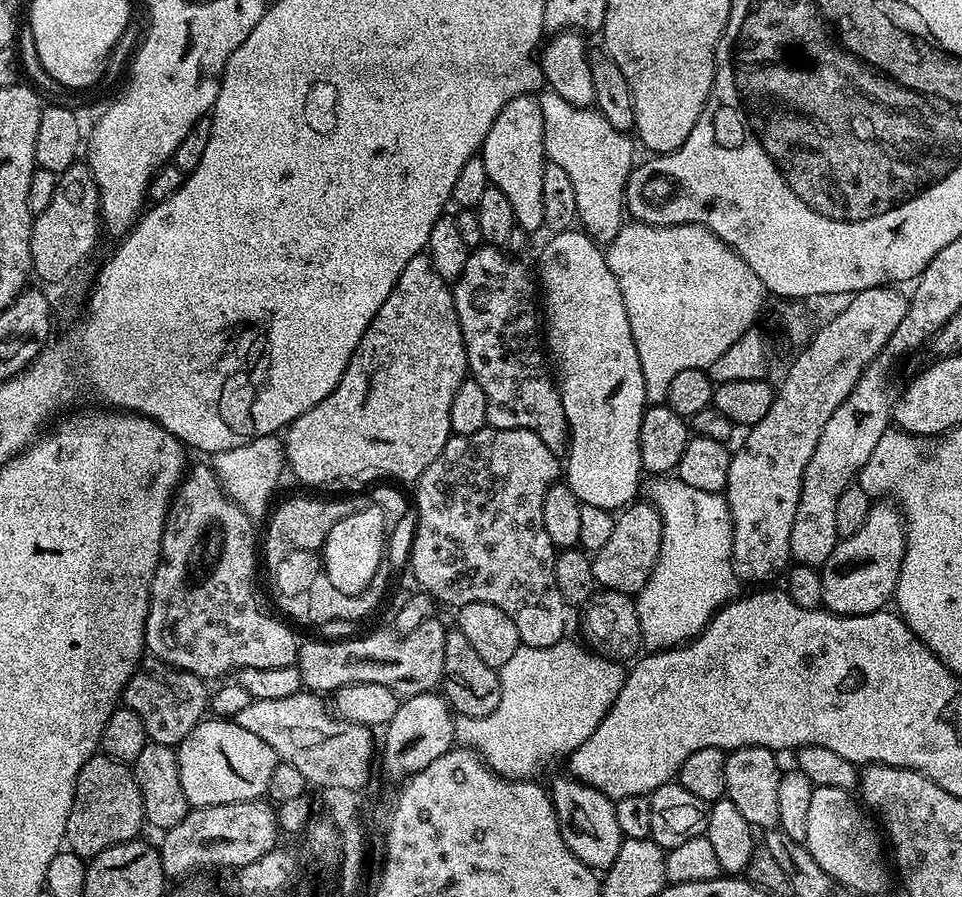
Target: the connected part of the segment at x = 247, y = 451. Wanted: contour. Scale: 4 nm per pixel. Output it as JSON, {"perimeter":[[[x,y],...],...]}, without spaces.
{"perimeter":[[[277,435],[254,439],[244,443],[242,447],[232,447],[230,450],[215,453],[211,457],[210,466],[222,484],[224,492],[248,516],[258,520],[260,516],[267,515],[268,502],[286,466],[283,441]]]}

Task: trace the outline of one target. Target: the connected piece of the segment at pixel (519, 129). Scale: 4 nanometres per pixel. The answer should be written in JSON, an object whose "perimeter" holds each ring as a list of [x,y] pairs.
{"perimeter":[[[532,94],[519,96],[502,106],[498,118],[494,118],[494,126],[490,126],[490,134],[486,134],[482,149],[489,185],[506,194],[514,210],[517,228],[524,228],[529,234],[544,228],[542,174],[546,163],[545,135],[539,99]]]}

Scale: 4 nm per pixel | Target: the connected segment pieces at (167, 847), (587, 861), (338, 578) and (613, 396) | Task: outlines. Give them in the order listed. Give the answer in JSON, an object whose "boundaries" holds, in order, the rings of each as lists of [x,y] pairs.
{"boundaries":[[[[267,799],[230,802],[218,806],[189,807],[178,826],[167,829],[158,841],[165,877],[188,876],[195,868],[239,870],[258,862],[277,847],[276,810]]],[[[563,774],[550,787],[552,804],[556,808],[556,817],[562,838],[566,846],[587,868],[606,870],[618,858],[620,843],[626,839],[622,830],[618,830],[618,814],[611,796],[594,790],[589,784]]],[[[369,506],[342,518],[334,530],[326,538],[322,549],[323,575],[334,582],[342,594],[358,594],[370,586],[374,574],[381,571],[380,559],[384,556],[384,511],[375,506]]],[[[583,230],[557,232],[547,238],[549,240],[540,252],[538,288],[542,293],[546,348],[554,365],[554,379],[560,389],[570,429],[566,482],[574,494],[578,494],[581,504],[620,510],[637,499],[636,491],[642,477],[640,423],[646,407],[642,362],[638,362],[638,350],[634,346],[634,334],[630,334],[630,318],[626,318],[622,290],[618,278],[610,270],[605,249]]]]}

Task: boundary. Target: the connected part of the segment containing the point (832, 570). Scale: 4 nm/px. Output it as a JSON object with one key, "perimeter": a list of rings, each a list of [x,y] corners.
{"perimeter":[[[888,502],[873,503],[866,522],[862,522],[862,530],[836,543],[834,554],[819,569],[823,607],[835,616],[865,616],[881,611],[887,605],[884,603],[896,595],[905,550],[904,518],[899,507]]]}

